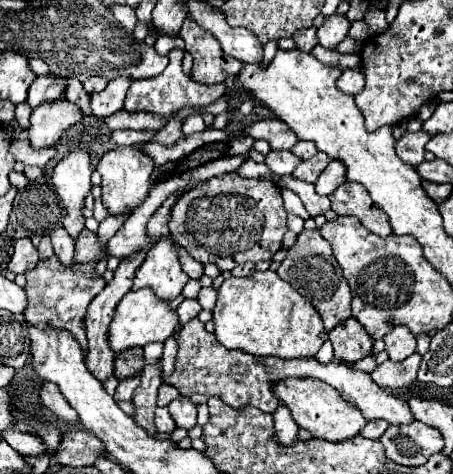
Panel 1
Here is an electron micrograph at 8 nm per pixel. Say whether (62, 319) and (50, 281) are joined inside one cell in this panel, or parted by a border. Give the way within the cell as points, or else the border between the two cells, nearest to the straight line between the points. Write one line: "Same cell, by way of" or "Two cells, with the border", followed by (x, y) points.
Same cell, by way of (68, 299)

